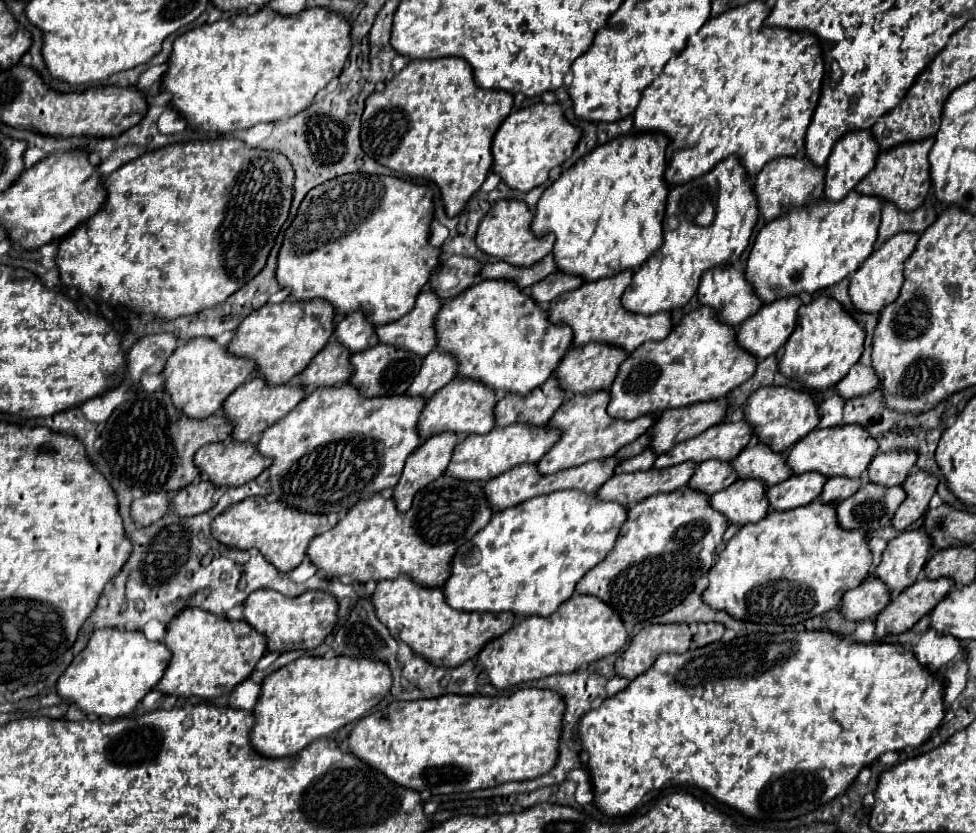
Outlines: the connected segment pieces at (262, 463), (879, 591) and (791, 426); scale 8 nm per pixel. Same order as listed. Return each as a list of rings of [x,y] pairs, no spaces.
[[[225,440],[199,448],[195,464],[203,478],[209,478],[217,486],[241,486],[267,470],[269,458],[263,458],[251,442]]]
[[[879,578],[865,580],[859,588],[849,590],[843,596],[839,612],[849,620],[875,618],[891,602],[891,592]]]
[[[765,386],[755,390],[745,404],[745,420],[753,424],[755,436],[769,444],[775,452],[787,452],[797,440],[819,426],[819,404],[807,390],[793,390],[787,386]]]

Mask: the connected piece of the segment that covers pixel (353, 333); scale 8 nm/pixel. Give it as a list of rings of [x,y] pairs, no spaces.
[[[353,312],[353,316],[345,316],[337,326],[335,326],[335,336],[341,340],[351,352],[361,352],[379,342],[375,326],[361,316],[361,312]]]

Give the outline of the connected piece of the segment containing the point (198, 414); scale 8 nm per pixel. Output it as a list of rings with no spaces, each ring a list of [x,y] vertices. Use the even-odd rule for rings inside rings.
[[[193,338],[177,346],[165,364],[165,390],[171,394],[173,404],[189,418],[209,418],[221,410],[223,400],[239,388],[255,372],[255,362],[227,352],[227,346],[217,344],[213,338]]]

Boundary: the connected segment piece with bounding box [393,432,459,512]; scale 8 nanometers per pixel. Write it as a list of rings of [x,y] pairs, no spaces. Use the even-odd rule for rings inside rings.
[[[441,432],[425,440],[409,458],[403,470],[403,476],[399,484],[395,486],[395,502],[399,512],[405,512],[411,508],[411,500],[415,492],[425,488],[429,482],[439,478],[451,460],[453,448],[457,444],[457,434],[453,432]],[[433,438],[433,440],[431,440]]]

